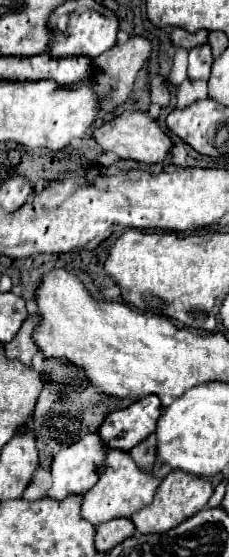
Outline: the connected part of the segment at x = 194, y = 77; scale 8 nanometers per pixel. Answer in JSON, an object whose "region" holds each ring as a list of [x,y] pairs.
{"region":[[[208,45],[194,47],[190,51],[190,63],[188,63],[188,79],[190,81],[206,81],[210,77],[212,67],[212,53],[208,51]]]}

